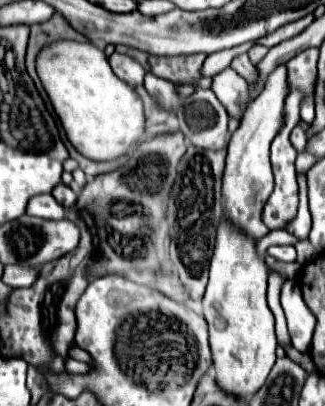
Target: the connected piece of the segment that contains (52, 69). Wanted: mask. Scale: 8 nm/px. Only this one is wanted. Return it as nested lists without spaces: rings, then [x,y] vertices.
[[[57,40],[41,48],[35,60],[37,74],[41,78],[41,84],[53,104],[55,114],[61,120],[61,126],[65,128],[65,134],[69,142],[75,146],[77,152],[91,160],[111,160],[117,156],[127,154],[133,142],[137,142],[143,136],[145,130],[145,116],[143,116],[143,104],[135,90],[127,86],[123,80],[119,80],[101,48],[90,41],[77,42],[74,40]]]

